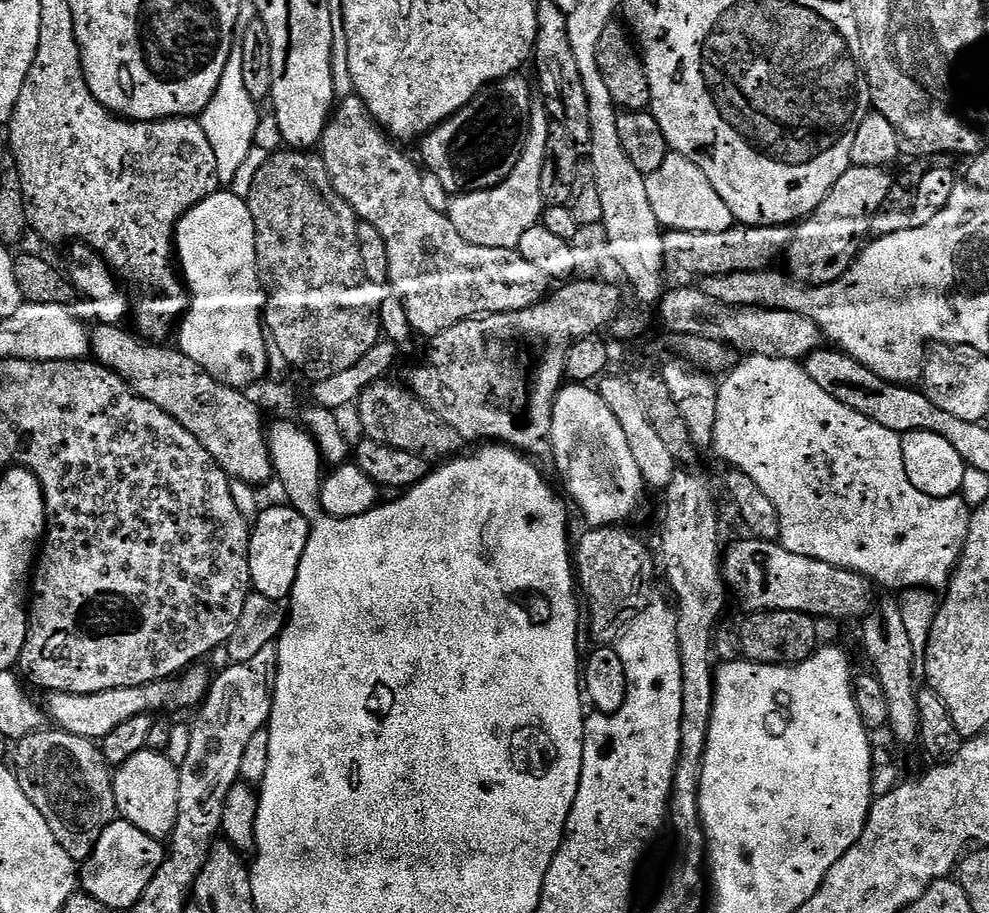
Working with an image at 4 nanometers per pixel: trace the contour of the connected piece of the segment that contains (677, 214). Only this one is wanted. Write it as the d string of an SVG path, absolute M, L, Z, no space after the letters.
M669 151L666 162L662 162L662 166L658 166L658 170L646 178L646 195L650 198L650 207L654 210L654 218L658 218L661 229L673 232L717 232L733 227L730 206L718 198L718 190L710 186L710 178L706 178L706 174L702 174L702 170L698 170L690 158L677 152Z

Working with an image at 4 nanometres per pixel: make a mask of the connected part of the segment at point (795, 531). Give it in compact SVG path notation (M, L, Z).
M745 355L719 381L716 401L718 402L718 410L714 422L712 448L729 464L727 466L729 469L746 474L754 482L754 486L758 486L758 490L762 490L762 494L766 494L766 498L770 498L770 502L774 502L774 510L780 519L779 543L794 554L821 560L839 568L850 568L853 572L868 577L879 587L881 584L884 588L908 588L901 596L898 596L902 623L906 625L906 635L910 637L910 646L914 646L914 654L918 658L923 657L938 607L938 596L932 592L927 592L924 588L947 589L948 582L956 570L956 565L960 562L960 556L964 552L964 540L968 536L968 521L970 519L969 513L967 511L964 513L964 496L959 494L944 499L936 499L918 491L908 477L906 462L903 461L901 433L886 430L886 426L878 426L878 422L870 422L870 418L858 414L858 410L850 410L850 406L842 406L842 402L830 398L830 394L823 392L810 379L810 374L806 374L803 363L795 360Z

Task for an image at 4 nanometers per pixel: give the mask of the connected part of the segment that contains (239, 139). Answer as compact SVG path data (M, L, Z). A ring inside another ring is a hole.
M239 46L233 47L226 62L226 70L222 70L222 82L218 82L218 90L209 102L208 109L198 117L206 130L206 138L210 138L214 158L218 158L218 174L221 181L229 182L234 178L253 145L257 143L256 108L257 101L250 98L242 79L242 50Z

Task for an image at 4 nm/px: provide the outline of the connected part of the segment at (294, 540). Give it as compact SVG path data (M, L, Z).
M285 504L285 506L274 506L266 509L259 516L257 524L255 521L251 533L248 557L250 558L250 572L255 593L271 600L287 601L292 595L298 570L303 565L305 548L311 541L311 523L296 508Z

